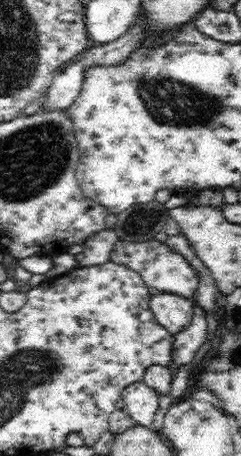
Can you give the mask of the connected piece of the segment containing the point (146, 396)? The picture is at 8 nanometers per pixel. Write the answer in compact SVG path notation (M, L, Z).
M132 383L122 391L125 413L136 421L137 425L152 428L155 414L159 410L159 394L147 384Z

